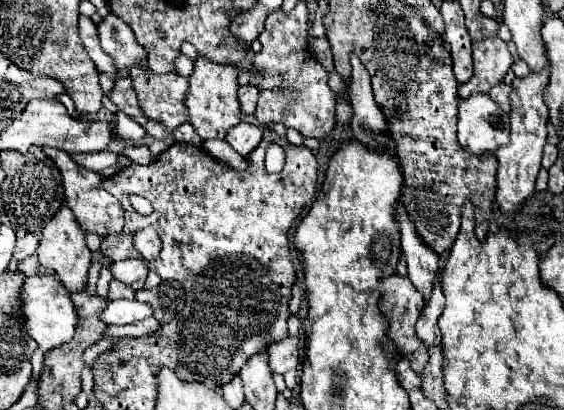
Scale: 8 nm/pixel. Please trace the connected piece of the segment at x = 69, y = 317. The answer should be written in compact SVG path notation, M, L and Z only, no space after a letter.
M54 275L26 277L18 299L20 299L20 311L24 317L26 329L28 329L30 337L38 343L40 353L60 347L62 343L68 343L72 339L78 315L70 301L70 293L66 291L66 287L62 287L62 283L58 283L58 279Z

